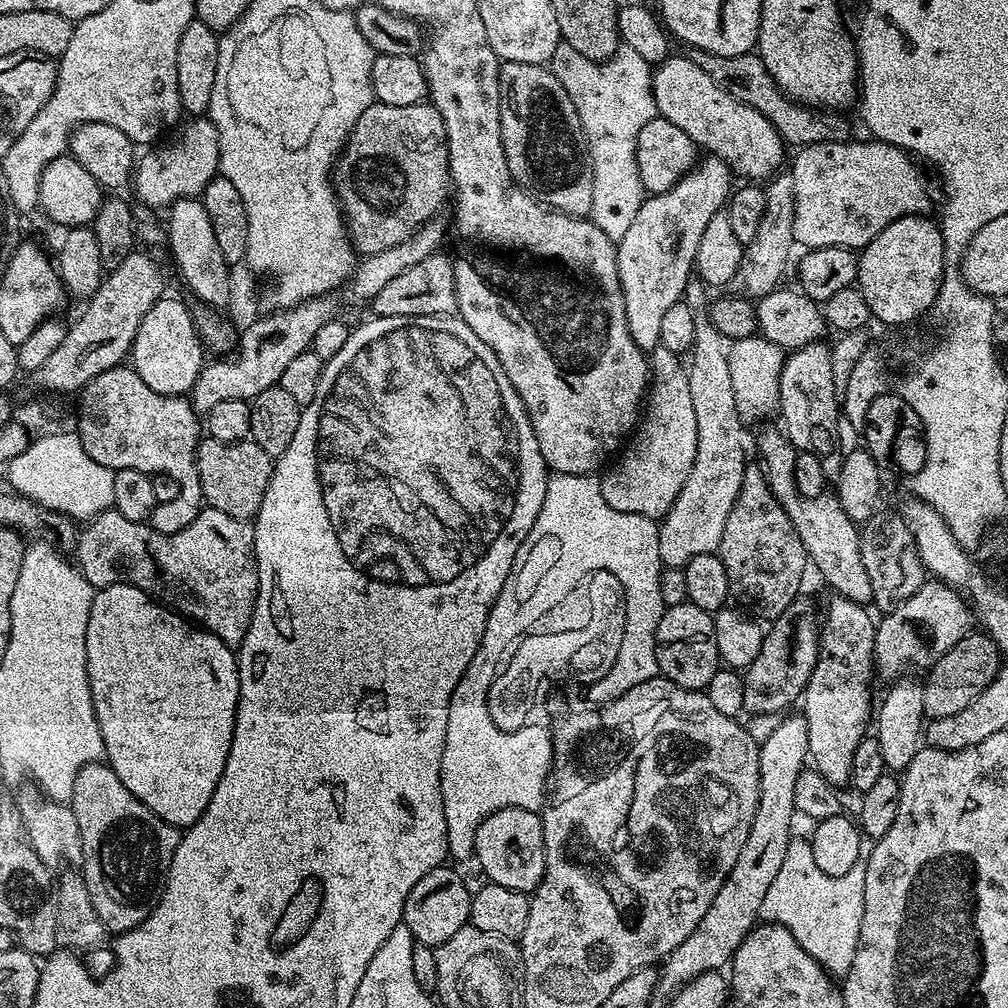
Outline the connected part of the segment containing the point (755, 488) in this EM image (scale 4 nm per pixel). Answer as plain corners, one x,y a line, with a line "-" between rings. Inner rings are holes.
759,467
744,469
741,489
722,531
718,555
722,566
726,566
729,593
753,617
764,622
777,620
786,606
797,599
796,591
804,580
804,571
809,571
810,561
791,516
771,492

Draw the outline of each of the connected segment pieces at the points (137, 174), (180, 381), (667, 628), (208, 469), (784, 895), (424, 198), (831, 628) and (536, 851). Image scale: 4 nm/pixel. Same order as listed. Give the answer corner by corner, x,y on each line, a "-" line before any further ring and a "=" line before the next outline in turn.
204,116
181,123
148,151
135,167
132,186
135,186
140,202
150,208
166,208
176,200
201,195
219,171
220,143
217,128
=
171,294
154,302
154,306
150,306
146,318
142,318
142,326
138,326
138,334
132,343
130,367
138,374
138,378
142,378
142,382
146,382
146,386
150,386
150,390
158,390
158,394
184,396
191,393
194,382
204,369
205,363
206,349
200,343
200,335
192,321
192,308
184,305
180,300
175,300
=
687,602
665,607
656,631
656,657
664,679
673,680
679,688
707,689
710,678
714,678
716,669
722,664
713,617
713,613
=
211,438
200,441
200,447
196,450
196,465
198,466
198,478
202,484
204,503
214,510
222,510
222,514
230,514
230,518
251,521
258,514
262,506
262,498
266,498
266,490
270,486
274,458
262,450
251,438
239,440
237,444
218,442
=
861,835
860,837
860,860
854,862
850,874
831,876
814,862
814,850
807,839
793,838
786,850
786,859
782,862
778,875
770,890
766,890
766,898
762,898
761,917
769,924
781,924
798,938
798,946
810,954
821,966
833,977
843,978
847,976
850,966
854,962
856,947
860,941
860,927
862,926
862,910
866,902
866,866
872,853
873,837
=
373,102
369,108
362,110
362,118
353,126
348,141
344,143
343,149
334,165
334,187
336,198
340,201
340,207
344,213
346,227
350,233
351,243
357,253
364,256
378,254
378,250
390,250
390,246
398,246
403,240
408,240
416,229
422,227
427,220
433,219
444,200
444,191
447,193
450,188
448,178
448,143
446,142
446,126
442,122
442,114
430,102
411,104
410,106
390,106
=
832,598
828,604
828,613
822,616
822,631
820,634
820,653
818,654
818,662
814,666
814,670
810,674
810,682
804,687
802,697
802,715
806,726
808,727
808,755
810,764
813,769
820,772
822,778
833,786
847,785
852,778
852,763
854,762
854,752
858,750
858,742
863,740
870,728
870,721
874,716
874,700
872,704
872,676
874,677
874,669
876,667
876,655
874,654
874,638
876,637
877,621
872,620
872,616
868,613
869,609
862,604
855,604
843,598
=
503,808
492,812
476,830
474,860
480,863
487,879
498,886
525,894
535,892
542,882
546,866
544,853
544,827
540,812
521,808

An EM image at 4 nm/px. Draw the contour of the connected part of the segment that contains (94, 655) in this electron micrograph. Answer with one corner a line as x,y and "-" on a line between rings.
130,583
111,584
99,589
92,598
90,618
86,622
86,666
94,714
98,720
98,730
102,732
108,767
114,770
114,774
118,774
118,778
122,778
122,786
126,786
126,790
130,790
130,794
134,794
134,798
138,798
138,802
145,804
154,815
178,829
189,828
206,810
214,794
214,786
218,786
218,778
222,778
222,770
230,754
236,707
240,697
240,665
237,653
227,648
213,632
205,632
203,628
193,626
183,615
177,614
161,601
153,600
141,588
136,588

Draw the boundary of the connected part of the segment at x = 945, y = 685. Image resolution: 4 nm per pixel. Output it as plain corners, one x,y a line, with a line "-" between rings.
973,630
952,647
946,650
934,662
931,668
927,669
923,677
924,693
922,694
922,706
924,715
928,720
938,718
950,718
950,714
958,714
958,710
966,710
990,682
1000,673
1002,667
1002,657
998,646
987,634
980,630

